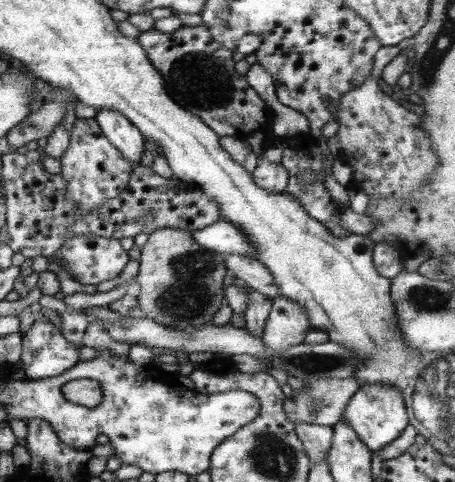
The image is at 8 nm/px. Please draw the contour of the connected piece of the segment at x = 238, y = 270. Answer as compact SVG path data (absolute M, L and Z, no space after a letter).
M227 254L224 261L229 272L245 285L254 288L270 299L281 295L278 286L274 283L274 276L257 258L249 258L240 254Z

